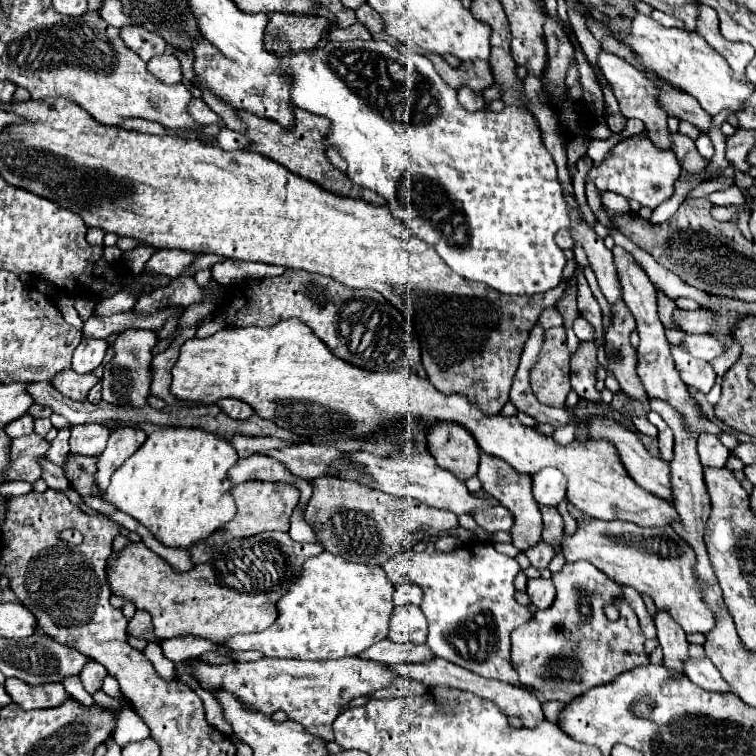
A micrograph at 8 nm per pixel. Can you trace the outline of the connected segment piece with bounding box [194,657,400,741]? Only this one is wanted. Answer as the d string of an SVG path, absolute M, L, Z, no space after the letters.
M262 657L260 661L254 663L224 663L224 665L206 665L198 663L194 667L194 677L204 689L226 689L238 695L238 699L252 707L258 709L266 715L272 715L274 711L286 711L288 719L300 723L308 733L322 737L324 741L334 741L334 731L332 731L332 721L338 717L340 709L346 707L352 699L370 695L378 689L390 687L394 679L400 675L394 675L388 665L384 663L374 663L368 659L360 657L350 657L350 659L334 659L334 661L298 661L298 659L266 659Z

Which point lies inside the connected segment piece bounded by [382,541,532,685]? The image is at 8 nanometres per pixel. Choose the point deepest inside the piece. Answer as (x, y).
(469, 602)

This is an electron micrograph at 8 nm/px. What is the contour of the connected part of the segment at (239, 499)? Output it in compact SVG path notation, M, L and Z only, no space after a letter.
M246 481L240 485L232 487L232 497L236 503L236 515L232 519L232 523L226 523L226 527L220 527L220 531L216 531L214 535L190 545L188 553L194 565L204 563L212 557L214 549L228 543L234 537L252 537L258 535L262 531L288 531L290 527L290 515L294 511L294 507L298 505L298 495L300 491L292 485L292 483L270 483L270 481Z

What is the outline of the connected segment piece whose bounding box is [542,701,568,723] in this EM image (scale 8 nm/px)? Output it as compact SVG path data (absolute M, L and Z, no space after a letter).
M548 701L542 709L544 709L544 715L546 715L546 719L548 721L554 721L554 723L558 723L558 715L562 713L562 709L566 707L568 703L562 703L562 701Z

